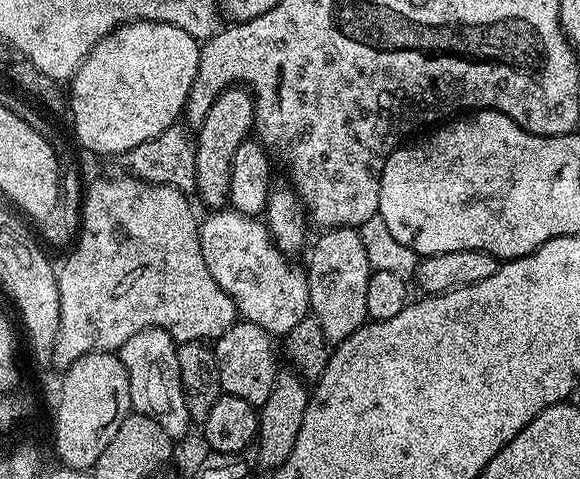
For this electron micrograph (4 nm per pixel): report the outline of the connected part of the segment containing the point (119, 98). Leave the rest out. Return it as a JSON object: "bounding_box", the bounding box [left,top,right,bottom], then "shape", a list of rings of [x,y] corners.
{"bounding_box":[68,22,199,156],"shape":[[[127,22],[125,26],[120,26],[117,30],[113,30],[107,38],[100,39],[94,45],[90,55],[82,61],[80,68],[68,82],[68,114],[74,117],[74,134],[78,137],[79,144],[84,149],[91,150],[94,154],[118,154],[118,156],[125,156],[132,148],[136,148],[153,138],[158,138],[160,132],[164,132],[169,126],[175,125],[179,121],[180,115],[185,111],[188,92],[196,80],[196,68],[199,64],[199,39],[188,36],[188,32],[184,32],[182,26],[173,26],[163,22]]]}

